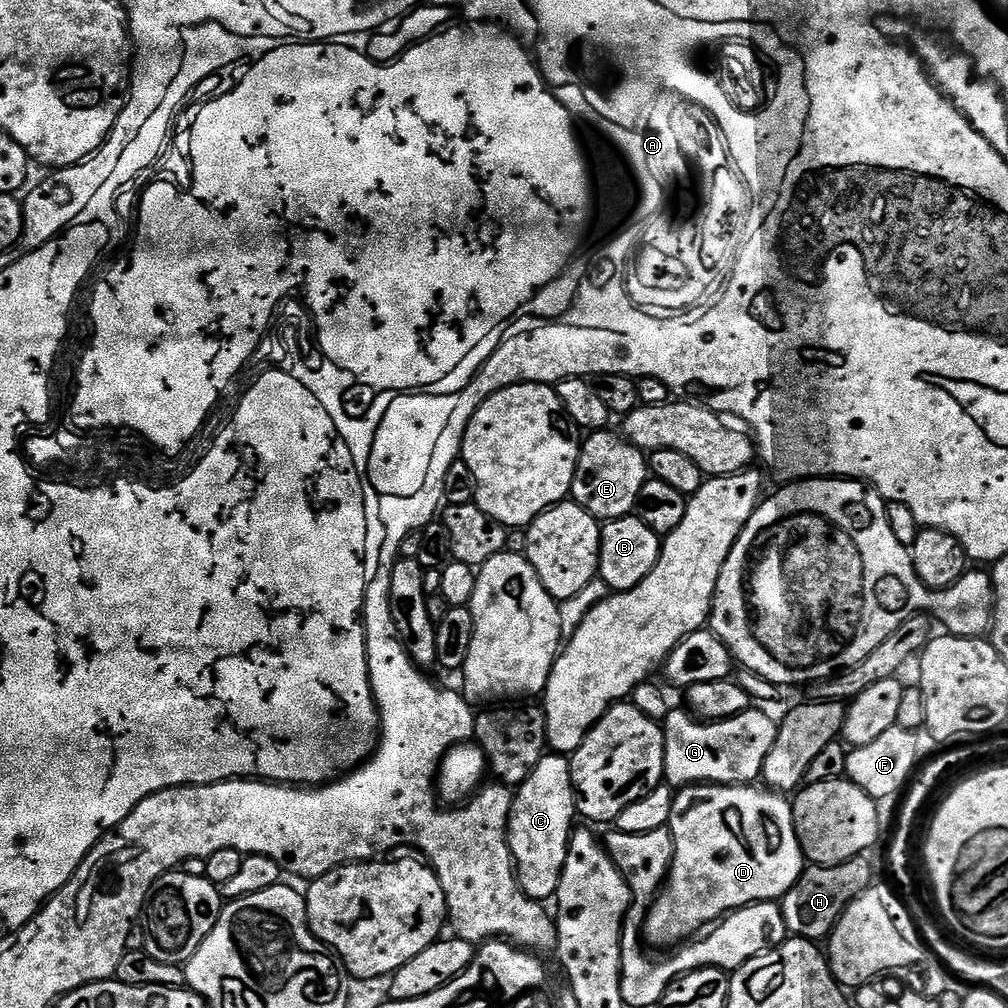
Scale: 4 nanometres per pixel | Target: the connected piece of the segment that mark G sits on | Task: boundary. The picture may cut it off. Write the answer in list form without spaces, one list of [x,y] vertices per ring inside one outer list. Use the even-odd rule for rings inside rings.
[[[749,710],[732,716],[729,720],[697,722],[687,711],[669,711],[662,721],[664,729],[664,775],[673,789],[687,788],[693,784],[752,784],[761,779],[766,754],[776,741],[777,721],[764,712]]]

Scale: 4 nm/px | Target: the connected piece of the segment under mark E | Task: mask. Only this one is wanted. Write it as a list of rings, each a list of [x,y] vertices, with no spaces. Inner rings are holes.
[[[612,430],[593,432],[581,443],[572,483],[571,499],[601,522],[629,515],[638,502],[642,486],[649,480],[648,461],[641,449]]]

